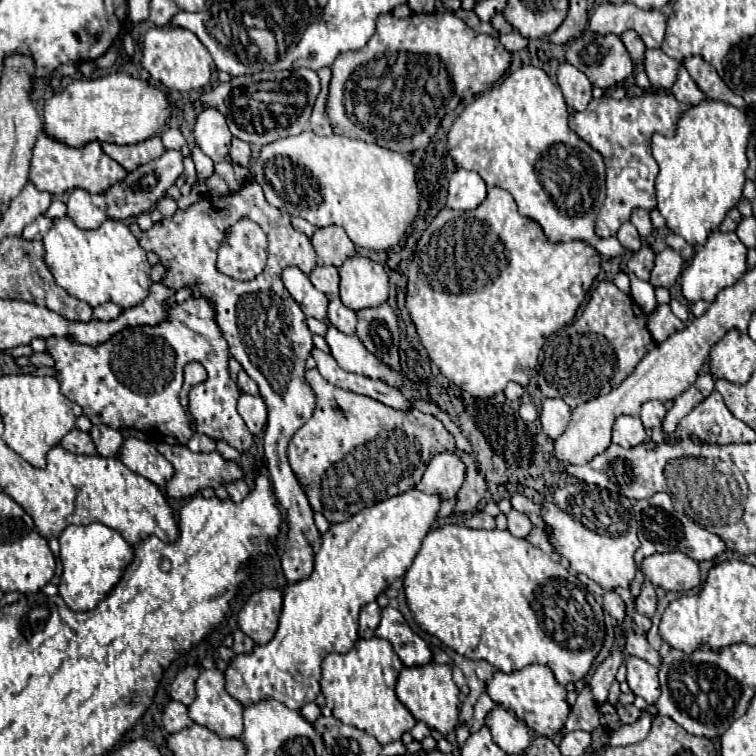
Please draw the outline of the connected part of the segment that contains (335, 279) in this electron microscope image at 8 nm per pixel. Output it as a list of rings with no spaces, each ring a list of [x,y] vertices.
[[[317,267],[311,275],[309,275],[311,283],[315,285],[315,289],[335,297],[339,293],[339,273],[335,267]]]

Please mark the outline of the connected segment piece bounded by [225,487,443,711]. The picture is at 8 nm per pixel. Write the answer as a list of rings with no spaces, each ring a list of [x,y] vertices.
[[[413,487],[413,489],[405,491],[405,493],[399,493],[399,495],[395,495],[395,497],[389,497],[389,499],[385,499],[385,501],[375,503],[373,507],[365,507],[363,511],[359,511],[357,515],[349,517],[349,519],[343,521],[343,523],[331,525],[329,531],[323,535],[323,545],[321,545],[319,553],[315,555],[315,569],[313,569],[313,573],[311,573],[307,579],[301,579],[301,581],[297,581],[297,583],[287,585],[285,593],[283,593],[283,611],[281,611],[281,617],[279,617],[279,629],[277,629],[277,633],[275,633],[275,637],[273,637],[273,639],[277,639],[277,641],[271,639],[267,645],[255,645],[251,653],[235,655],[235,657],[231,659],[229,667],[225,669],[225,689],[227,689],[227,693],[229,693],[233,699],[237,699],[243,707],[249,707],[249,705],[253,705],[253,703],[259,703],[261,699],[277,699],[277,701],[281,701],[283,705],[287,705],[289,709],[299,711],[305,703],[315,701],[317,693],[321,691],[319,681],[321,681],[321,663],[323,663],[325,655],[329,655],[329,653],[347,653],[347,651],[355,645],[355,641],[357,641],[357,629],[359,629],[359,611],[361,611],[361,607],[367,605],[367,603],[371,603],[371,601],[375,601],[377,595],[383,593],[395,579],[399,579],[399,577],[405,575],[405,571],[411,567],[415,555],[419,553],[419,547],[421,547],[423,537],[429,533],[429,529],[431,529],[433,523],[437,521],[437,513],[439,513],[441,503],[443,503],[443,499],[441,499],[439,493],[423,493],[423,491],[419,491],[417,487]]]

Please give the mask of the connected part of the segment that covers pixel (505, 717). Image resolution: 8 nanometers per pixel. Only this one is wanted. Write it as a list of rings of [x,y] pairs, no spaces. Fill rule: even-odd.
[[[499,705],[489,713],[487,727],[491,727],[495,743],[499,743],[499,747],[509,755],[523,753],[531,743],[527,725],[521,719],[517,719],[511,711],[505,711]]]

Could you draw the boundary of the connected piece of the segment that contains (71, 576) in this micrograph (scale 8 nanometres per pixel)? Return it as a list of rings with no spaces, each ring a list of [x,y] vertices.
[[[103,523],[91,525],[69,525],[61,537],[61,563],[63,573],[59,581],[59,595],[71,611],[89,611],[95,609],[101,599],[119,583],[123,571],[133,559],[133,547],[111,527]]]

